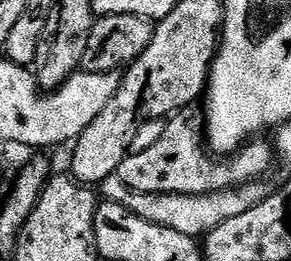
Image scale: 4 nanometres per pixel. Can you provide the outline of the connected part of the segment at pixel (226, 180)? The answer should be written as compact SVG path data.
M191 104L186 109L168 118L165 130L146 147L142 153L130 152L123 159L123 163L117 168L117 176L127 187L144 193L186 193L187 195L203 195L204 193L216 194L225 189L235 189L239 185L247 185L250 181L262 180L272 165L275 165L275 149L265 139L253 139L241 146L236 153L222 156L220 160L207 148L205 134L205 114L196 104Z

